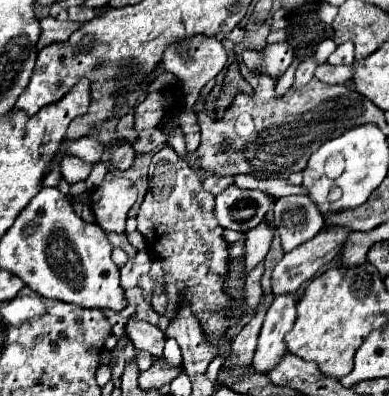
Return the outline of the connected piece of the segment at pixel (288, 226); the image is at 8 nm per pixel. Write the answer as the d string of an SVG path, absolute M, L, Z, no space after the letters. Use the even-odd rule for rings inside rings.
M282 196L274 202L276 230L282 240L284 252L298 248L300 244L314 238L322 226L324 218L308 196Z

